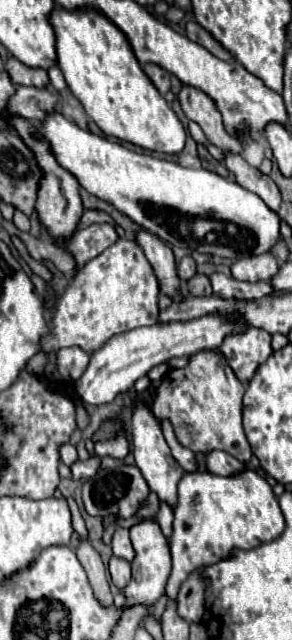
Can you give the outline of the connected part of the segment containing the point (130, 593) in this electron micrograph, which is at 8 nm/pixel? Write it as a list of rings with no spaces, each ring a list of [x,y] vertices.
[[[146,518],[146,520],[142,520],[130,528],[130,540],[132,540],[132,548],[134,548],[136,556],[130,562],[132,564],[132,580],[124,588],[124,594],[128,598],[128,604],[150,606],[164,594],[164,586],[168,582],[168,576],[170,576],[168,538],[162,534],[162,530],[154,518]]]

